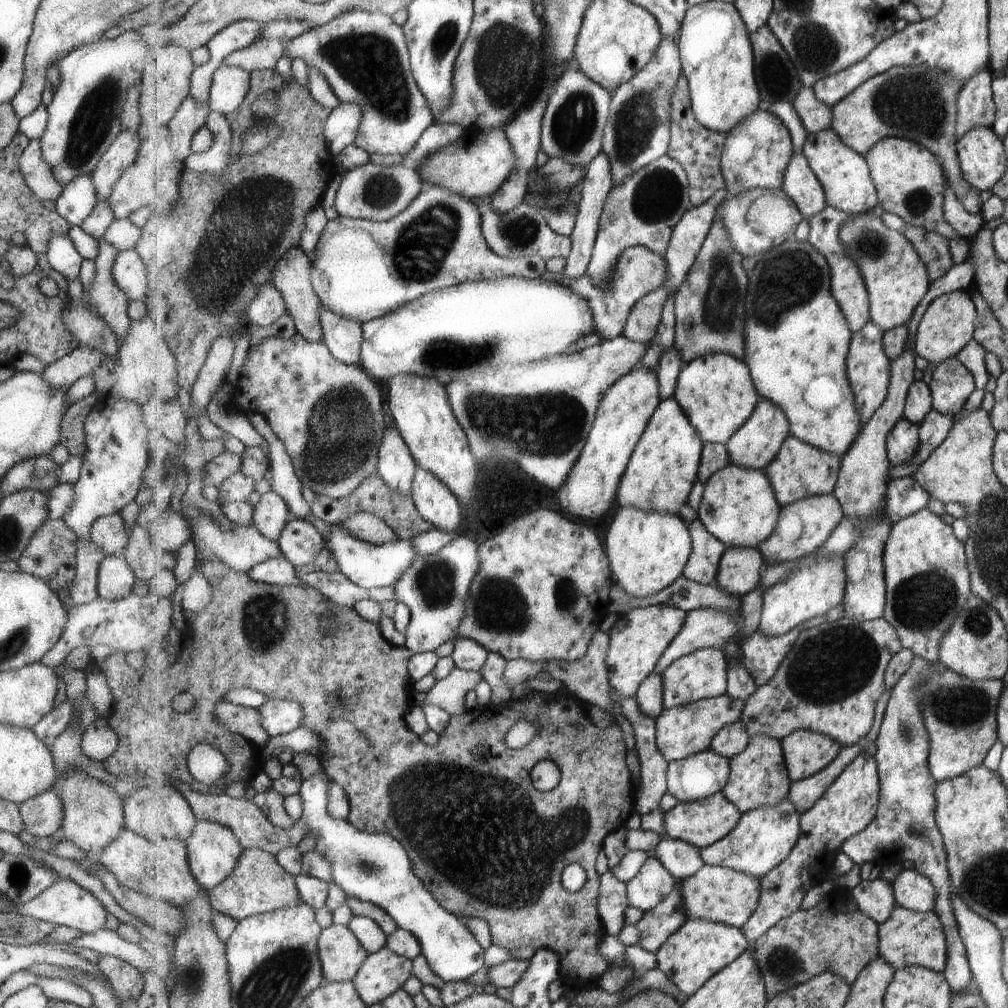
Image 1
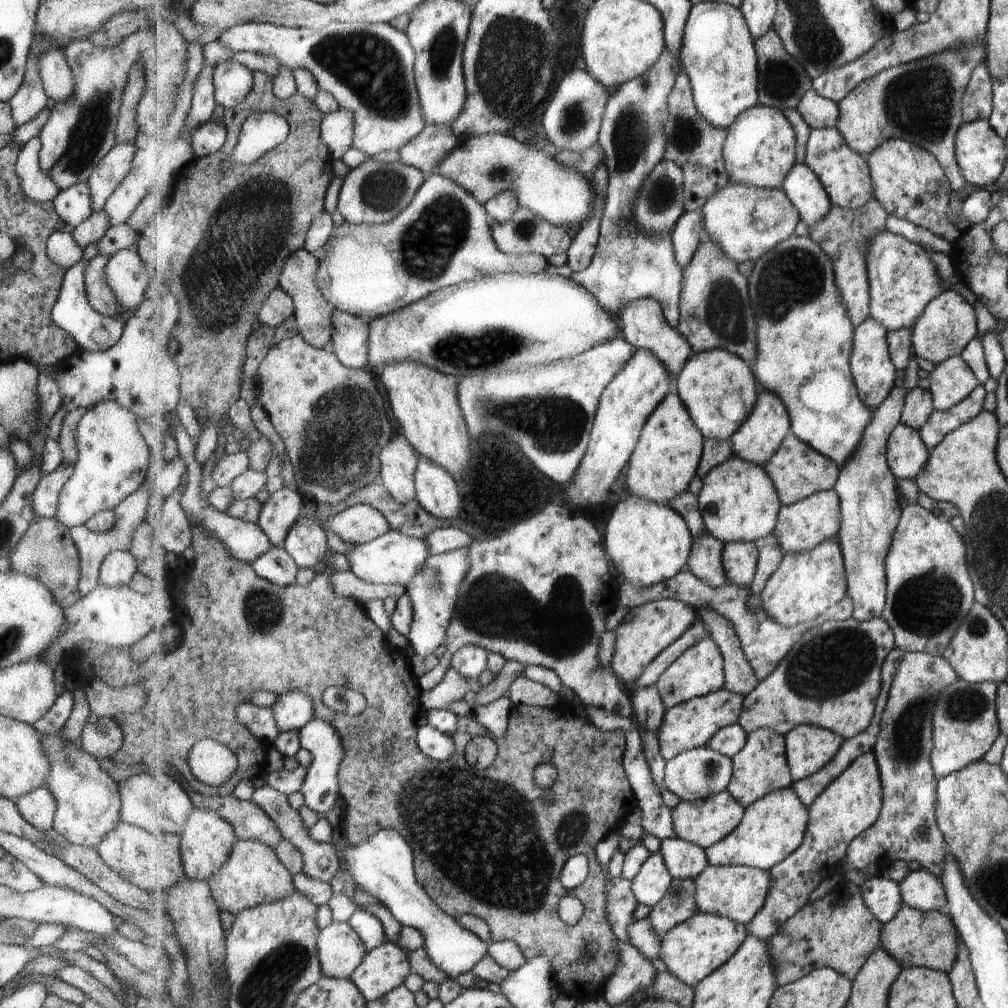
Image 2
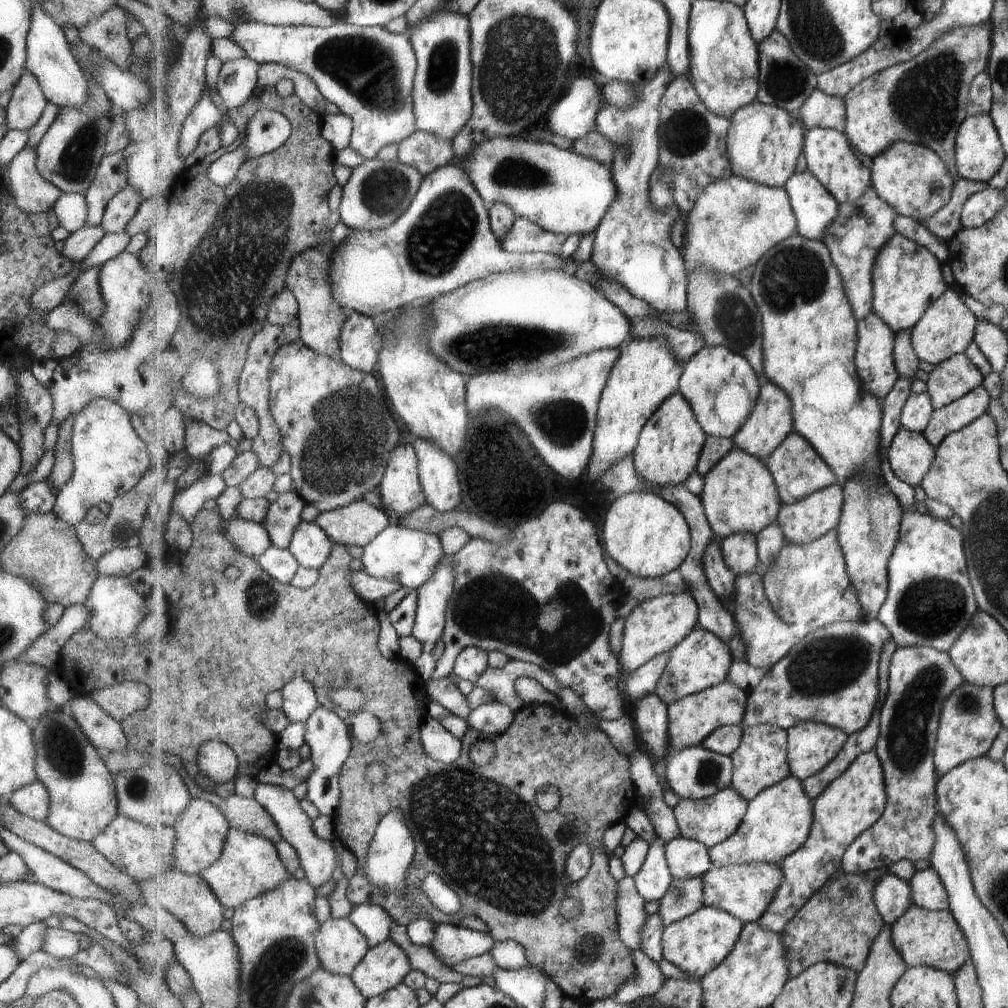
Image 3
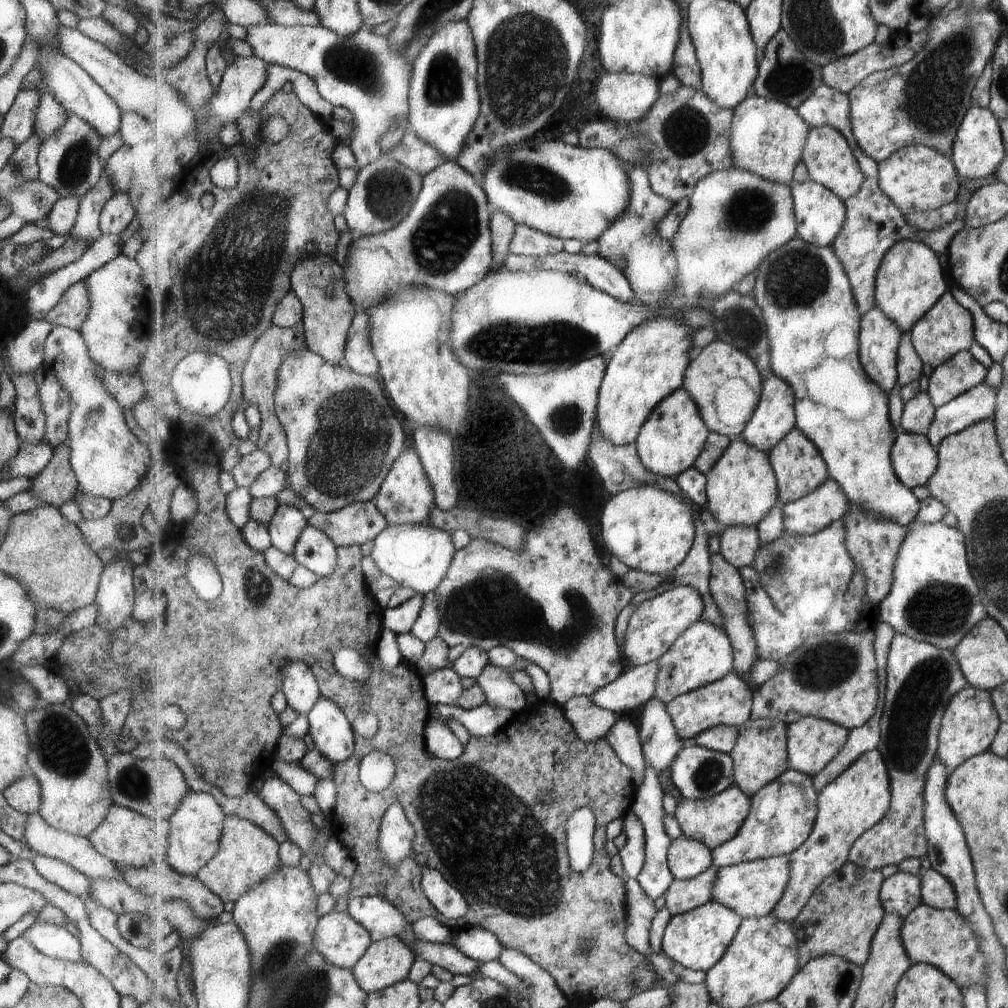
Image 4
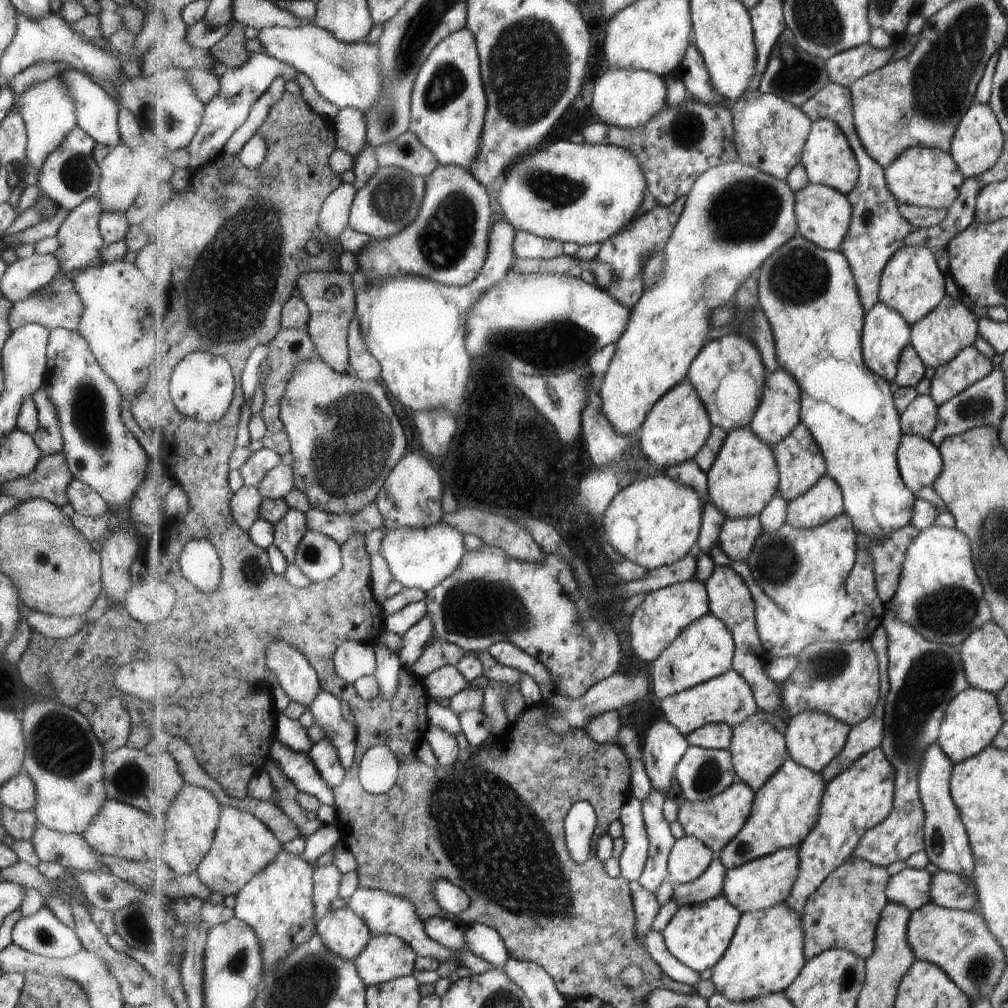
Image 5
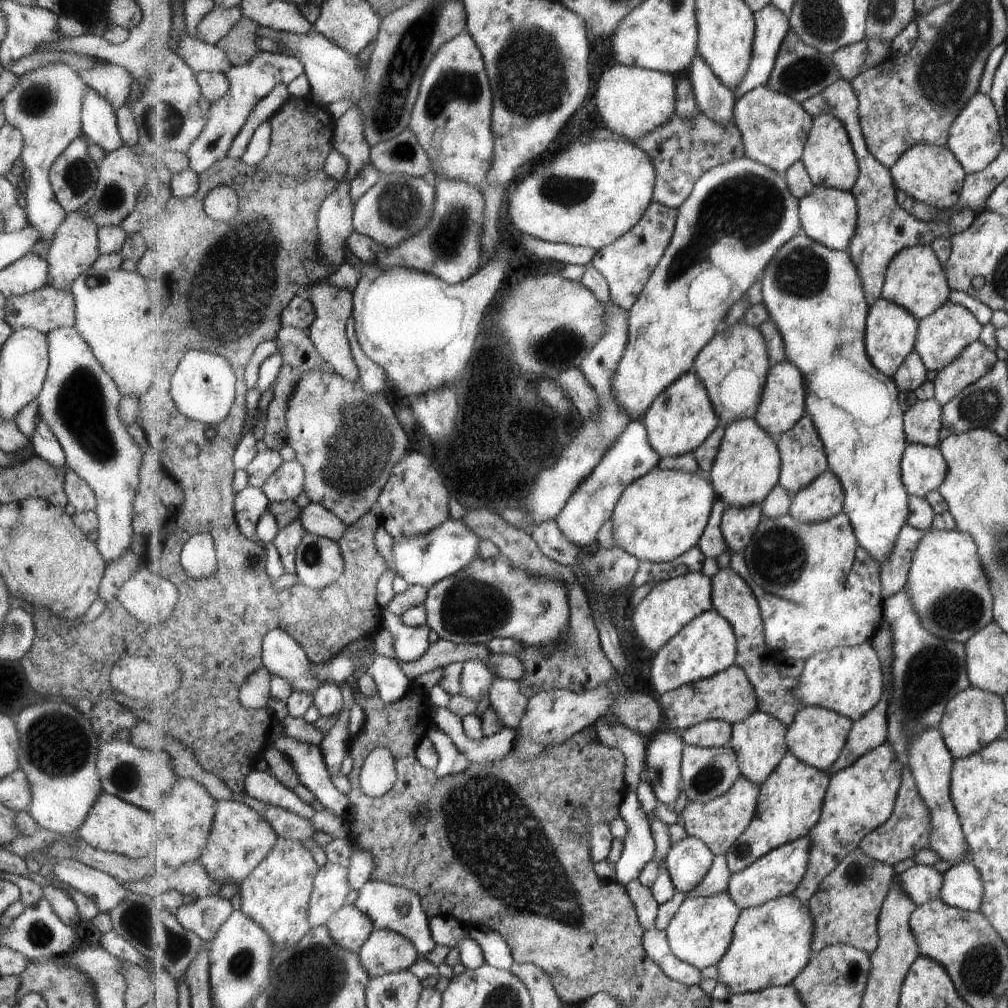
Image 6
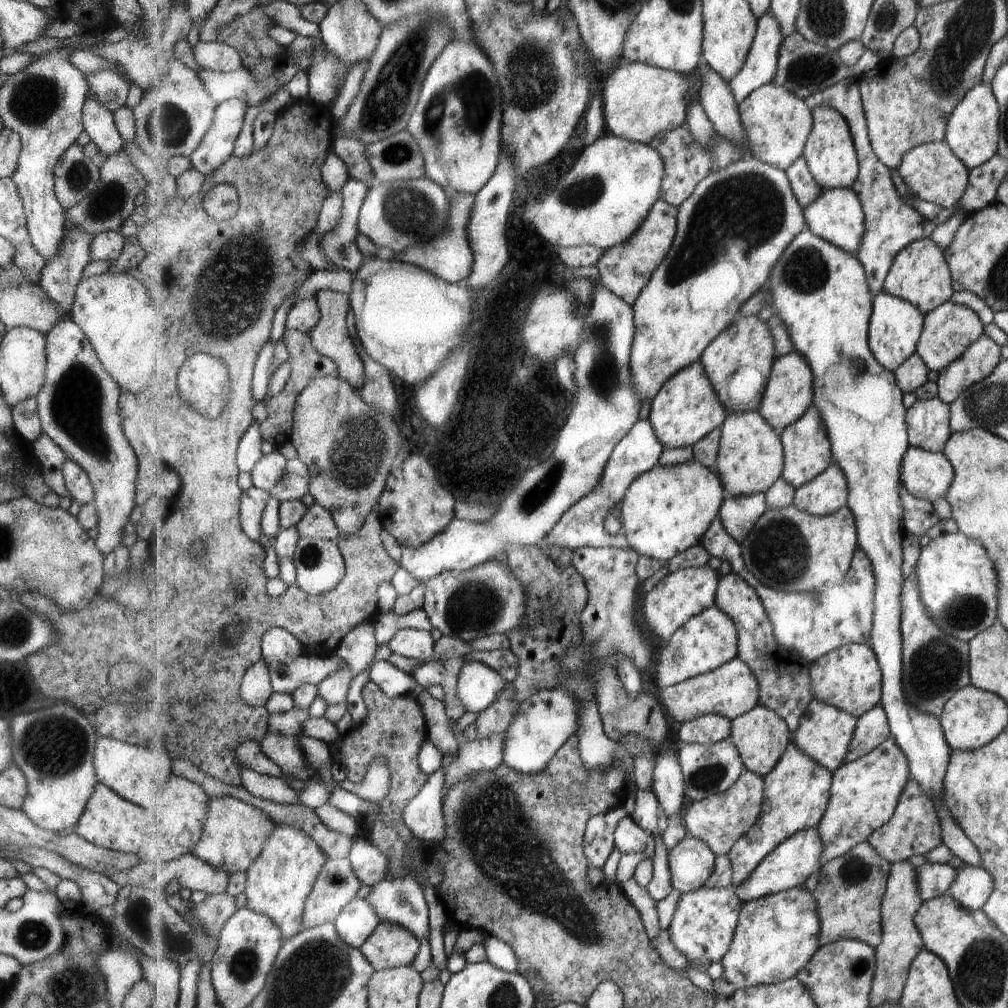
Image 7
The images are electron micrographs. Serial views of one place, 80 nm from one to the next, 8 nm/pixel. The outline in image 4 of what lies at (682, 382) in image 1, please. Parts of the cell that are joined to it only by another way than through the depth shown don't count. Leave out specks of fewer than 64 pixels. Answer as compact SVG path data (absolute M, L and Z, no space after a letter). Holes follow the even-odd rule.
M713 341L703 350L698 351L693 356L683 383L683 388L688 391L693 400L697 402L703 422L710 428L711 432L727 435L732 441L738 439L744 430L731 428L726 425L719 417L718 410L715 404L717 389L727 380L733 377L744 378L751 388L756 392L756 395L761 398L762 386L764 378L761 371L758 369L757 363L745 351L742 351L734 344L724 343L723 341Z

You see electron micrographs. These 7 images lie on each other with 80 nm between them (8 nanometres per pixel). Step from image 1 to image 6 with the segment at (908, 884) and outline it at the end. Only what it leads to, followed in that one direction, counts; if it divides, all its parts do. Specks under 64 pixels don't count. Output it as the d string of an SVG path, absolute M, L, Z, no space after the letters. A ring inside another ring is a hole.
M970 862L949 867L942 872L942 892L937 898L947 906L964 911L979 910L985 890L983 878Z

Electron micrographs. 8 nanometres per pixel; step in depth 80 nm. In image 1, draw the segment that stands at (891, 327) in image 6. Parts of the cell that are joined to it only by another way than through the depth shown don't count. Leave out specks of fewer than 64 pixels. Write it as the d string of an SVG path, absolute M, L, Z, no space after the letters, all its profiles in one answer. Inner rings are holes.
M867 322L859 332L854 332L850 354L847 358L847 376L851 387L855 392L855 404L861 412L863 426L875 416L875 412L887 401L891 386L891 364L890 356L886 354L884 346L885 332L875 324Z

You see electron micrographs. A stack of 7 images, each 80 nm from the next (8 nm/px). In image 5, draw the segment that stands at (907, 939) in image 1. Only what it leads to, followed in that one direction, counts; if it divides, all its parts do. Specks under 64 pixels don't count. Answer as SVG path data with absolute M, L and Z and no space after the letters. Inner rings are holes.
M933 901L928 902L925 906L919 908L914 913L912 913L909 924L908 924L908 931L907 931L907 938L914 950L915 956L917 957L917 961L929 961L935 963L937 966L942 967L945 971L946 975L949 977L949 980L960 990L964 995L967 996L971 1001L976 999L977 997L985 997L989 996L995 988L999 977L1001 976L1003 967L1006 962L1006 957L1002 953L1002 947L999 946L998 939L994 937L990 933L990 929L986 926L986 923L982 919L982 916L977 914L977 912L971 911L964 911L964 910L957 910L957 909L946 909L938 904L935 904Z

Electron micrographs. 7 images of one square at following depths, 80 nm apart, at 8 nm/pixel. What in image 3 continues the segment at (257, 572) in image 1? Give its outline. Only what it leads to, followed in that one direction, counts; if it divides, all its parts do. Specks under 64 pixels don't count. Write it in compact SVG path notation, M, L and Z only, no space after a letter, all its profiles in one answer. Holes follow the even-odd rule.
M277 545L271 546L256 561L267 574L286 585L291 584L300 567L300 562L289 549Z

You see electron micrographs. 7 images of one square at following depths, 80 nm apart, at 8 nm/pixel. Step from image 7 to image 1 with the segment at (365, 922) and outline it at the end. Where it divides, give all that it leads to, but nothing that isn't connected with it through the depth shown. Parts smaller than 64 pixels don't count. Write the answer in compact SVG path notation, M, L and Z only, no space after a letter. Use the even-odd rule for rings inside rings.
M348 925L329 926L318 941L319 957L325 980L354 982L368 953Z

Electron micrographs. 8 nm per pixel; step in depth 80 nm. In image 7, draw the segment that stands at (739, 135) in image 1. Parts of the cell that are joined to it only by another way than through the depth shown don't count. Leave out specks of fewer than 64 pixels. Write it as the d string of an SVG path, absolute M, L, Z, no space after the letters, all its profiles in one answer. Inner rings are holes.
M775 82L766 84L754 90L746 101L739 104L739 112L753 157L786 172L804 156L806 142L815 126L814 113L806 101L795 93Z

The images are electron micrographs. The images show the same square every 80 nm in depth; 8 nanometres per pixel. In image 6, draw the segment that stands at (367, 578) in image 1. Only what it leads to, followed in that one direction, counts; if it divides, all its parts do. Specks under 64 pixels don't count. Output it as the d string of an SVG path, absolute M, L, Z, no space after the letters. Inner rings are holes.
M449 517L444 525L430 533L414 537L399 537L393 540L392 556L397 574L411 587L421 585L428 590L444 578L465 569L475 557L479 557L479 537L462 520Z

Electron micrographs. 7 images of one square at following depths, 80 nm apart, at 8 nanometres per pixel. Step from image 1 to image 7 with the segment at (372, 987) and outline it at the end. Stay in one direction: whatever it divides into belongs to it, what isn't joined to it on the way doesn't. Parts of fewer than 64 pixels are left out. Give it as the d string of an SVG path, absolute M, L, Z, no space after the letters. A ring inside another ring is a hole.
M384 923L360 948L376 971L412 965L421 948L420 940L396 923Z

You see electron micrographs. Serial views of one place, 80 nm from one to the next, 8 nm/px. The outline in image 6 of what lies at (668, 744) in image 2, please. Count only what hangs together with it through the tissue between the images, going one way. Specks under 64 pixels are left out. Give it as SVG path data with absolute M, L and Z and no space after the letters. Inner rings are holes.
M736 664L711 678L701 679L662 694L658 699L665 719L669 720L678 732L710 720L725 721L734 725L757 711L759 702L754 684L745 670Z

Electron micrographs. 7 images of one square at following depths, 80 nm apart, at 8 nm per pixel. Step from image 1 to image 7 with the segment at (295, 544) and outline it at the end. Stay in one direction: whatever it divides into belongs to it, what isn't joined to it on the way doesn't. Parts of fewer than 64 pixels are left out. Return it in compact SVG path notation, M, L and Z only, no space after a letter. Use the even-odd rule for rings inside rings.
M301 537L294 561L298 570L297 586L309 594L333 590L346 575L346 562L336 541Z

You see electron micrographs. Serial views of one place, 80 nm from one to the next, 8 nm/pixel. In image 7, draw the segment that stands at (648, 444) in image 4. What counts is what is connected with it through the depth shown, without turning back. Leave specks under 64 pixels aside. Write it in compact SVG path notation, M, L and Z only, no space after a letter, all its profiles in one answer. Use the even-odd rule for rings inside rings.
M700 360L694 365L688 366L671 378L659 391L657 397L652 400L651 412L648 421L654 426L654 431L665 449L678 449L681 447L694 447L708 434L722 426L730 412L719 400L718 394L707 376Z

